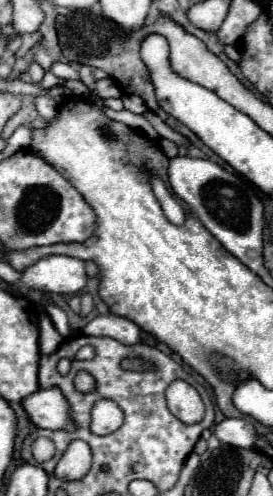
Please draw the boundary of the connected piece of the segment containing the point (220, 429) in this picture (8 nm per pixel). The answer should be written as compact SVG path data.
M225 418L223 422L213 426L213 434L229 446L239 446L239 448L253 448L255 444L255 428L249 420L243 418Z

